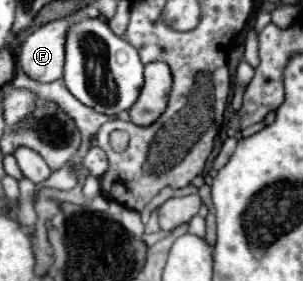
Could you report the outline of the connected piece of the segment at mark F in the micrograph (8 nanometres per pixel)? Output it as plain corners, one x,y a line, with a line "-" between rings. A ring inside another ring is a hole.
51,21
29,33
21,45
19,65
35,81
55,81
63,77
67,21

